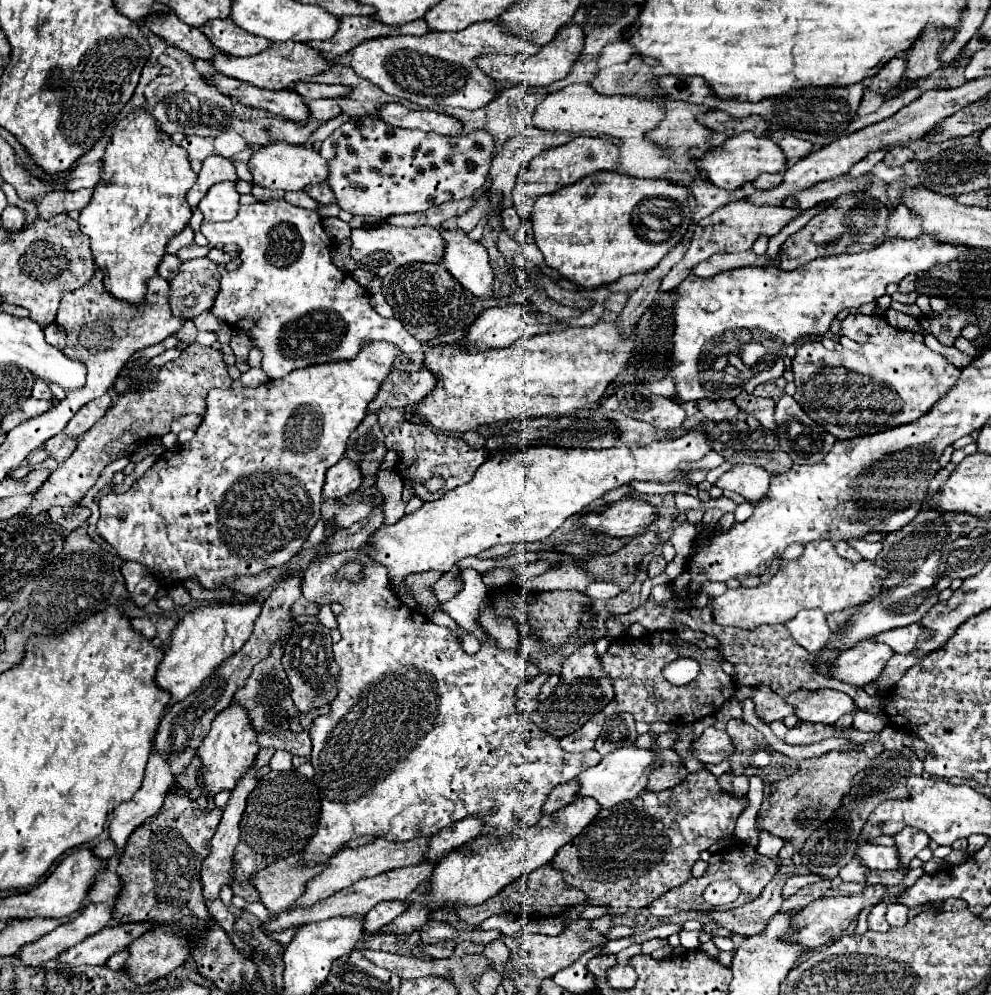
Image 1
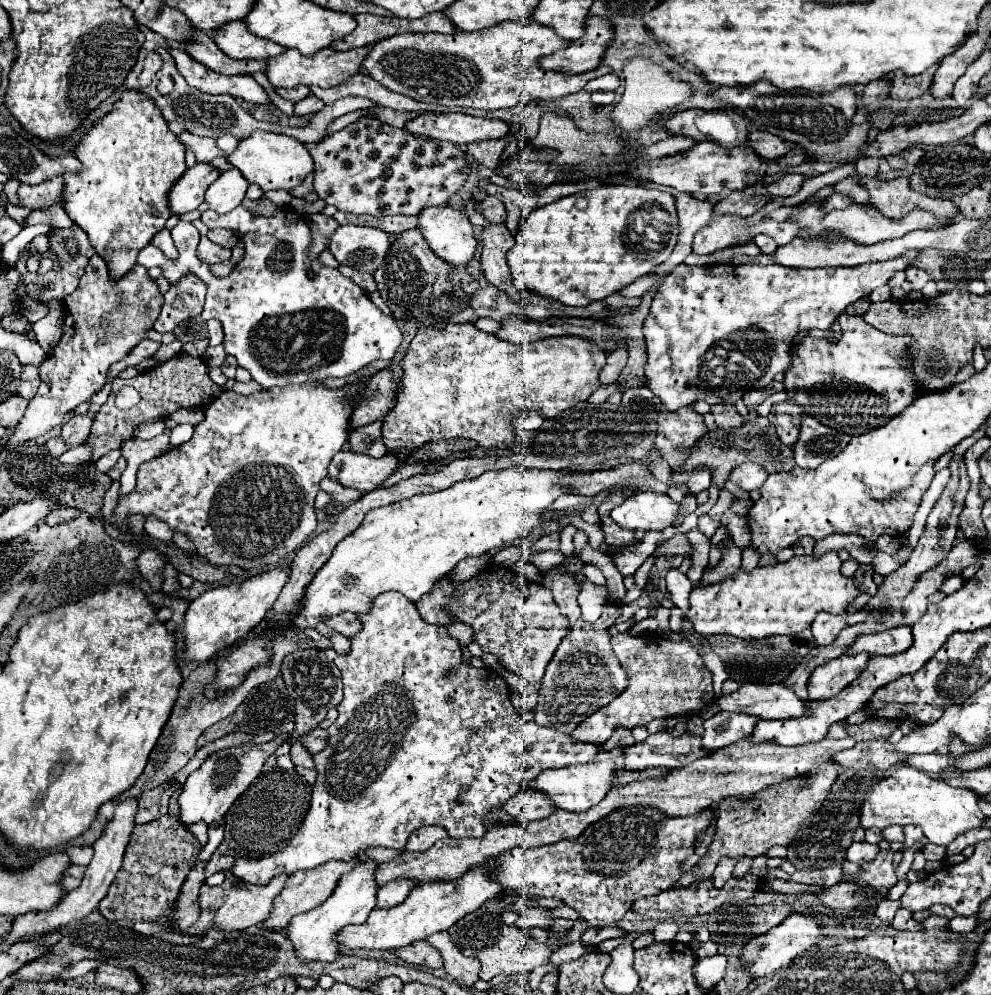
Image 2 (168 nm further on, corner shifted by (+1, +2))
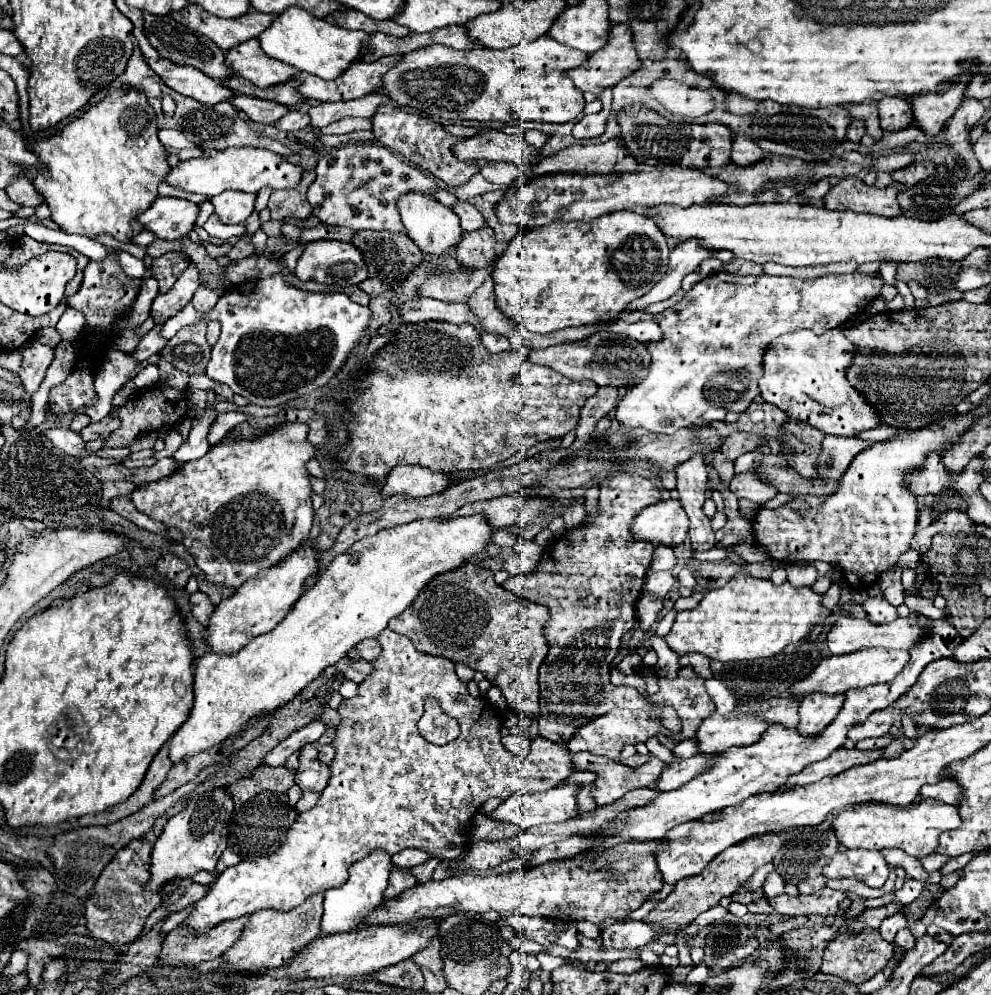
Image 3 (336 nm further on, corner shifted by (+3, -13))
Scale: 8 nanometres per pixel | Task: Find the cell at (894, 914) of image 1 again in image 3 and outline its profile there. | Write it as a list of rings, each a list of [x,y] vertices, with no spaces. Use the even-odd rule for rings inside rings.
[[[902,929],[902,931],[898,931],[894,943],[896,943],[900,949],[904,949],[904,951],[910,951],[910,949],[916,945],[916,941],[914,941],[910,929]]]

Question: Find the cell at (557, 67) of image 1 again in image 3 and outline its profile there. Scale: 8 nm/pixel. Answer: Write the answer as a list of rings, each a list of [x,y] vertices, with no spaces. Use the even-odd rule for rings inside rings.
[[[624,23],[620,25],[614,25],[610,29],[610,39],[608,43],[596,51],[594,55],[590,55],[586,59],[586,63],[582,63],[580,67],[576,69],[570,69],[566,71],[566,75],[580,87],[580,91],[592,91],[592,93],[602,93],[604,89],[608,87],[614,87],[614,83],[620,83],[626,75],[632,75],[638,67],[640,67],[640,59],[638,59],[638,53],[634,49],[634,37],[632,37],[632,31],[630,27],[626,27]]]

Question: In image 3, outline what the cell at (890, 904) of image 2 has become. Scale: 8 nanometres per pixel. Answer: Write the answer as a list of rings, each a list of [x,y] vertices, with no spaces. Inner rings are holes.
[[[896,913],[896,915],[886,917],[886,919],[882,921],[880,935],[882,935],[888,943],[892,943],[892,941],[894,941],[894,935],[896,935],[900,929],[904,929],[904,927],[906,927],[906,917],[904,917],[902,913]]]

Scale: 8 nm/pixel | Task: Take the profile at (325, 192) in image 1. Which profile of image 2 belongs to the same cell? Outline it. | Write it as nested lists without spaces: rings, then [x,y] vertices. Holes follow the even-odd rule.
[[[312,174],[306,176],[306,180],[304,180],[300,186],[296,186],[296,188],[292,190],[292,196],[306,198],[308,202],[316,202],[316,200],[318,200],[318,196],[314,194],[314,186],[312,186]]]

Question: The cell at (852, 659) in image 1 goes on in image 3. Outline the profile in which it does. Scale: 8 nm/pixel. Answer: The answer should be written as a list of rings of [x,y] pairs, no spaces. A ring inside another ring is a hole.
[[[814,693],[808,695],[800,701],[800,723],[796,727],[796,731],[802,737],[816,737],[820,735],[838,715],[838,711],[842,709],[844,703],[844,695],[822,695],[822,693]]]

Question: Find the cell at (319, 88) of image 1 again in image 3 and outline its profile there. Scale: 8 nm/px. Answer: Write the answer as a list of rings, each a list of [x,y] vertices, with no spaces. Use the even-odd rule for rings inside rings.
[[[234,95],[234,99],[230,99],[230,103],[244,111],[252,121],[258,123],[276,123],[282,115],[288,113],[288,107],[274,103],[274,101],[262,101],[256,97],[246,97],[246,95]]]

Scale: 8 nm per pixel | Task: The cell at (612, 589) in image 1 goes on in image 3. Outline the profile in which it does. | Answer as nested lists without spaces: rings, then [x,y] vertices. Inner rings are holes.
[[[654,633],[648,635],[648,643],[652,645],[652,649],[658,655],[658,663],[656,663],[656,673],[660,677],[676,677],[680,671],[680,663],[678,663],[678,655],[674,655],[674,651],[670,651],[670,647],[666,647],[666,641]]]

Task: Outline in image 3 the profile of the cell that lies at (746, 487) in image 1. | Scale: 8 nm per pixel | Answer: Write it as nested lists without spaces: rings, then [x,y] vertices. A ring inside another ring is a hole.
[[[744,471],[744,473],[736,473],[730,481],[730,491],[738,497],[738,499],[748,499],[752,503],[764,505],[766,501],[774,499],[778,489],[774,485],[766,485],[762,483],[754,471]]]

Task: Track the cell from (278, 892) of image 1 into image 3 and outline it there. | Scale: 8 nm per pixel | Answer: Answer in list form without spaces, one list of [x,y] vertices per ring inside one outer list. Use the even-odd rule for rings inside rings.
[[[248,917],[224,921],[210,929],[206,935],[190,935],[186,929],[174,929],[162,941],[162,951],[158,955],[160,965],[182,967],[182,965],[198,965],[204,961],[218,959],[234,941],[240,937],[244,923]]]

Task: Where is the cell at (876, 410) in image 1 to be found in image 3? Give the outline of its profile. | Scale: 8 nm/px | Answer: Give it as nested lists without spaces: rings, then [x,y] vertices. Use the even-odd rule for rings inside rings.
[[[830,329],[826,335],[814,335],[812,331],[780,335],[770,341],[770,347],[764,351],[764,375],[758,381],[760,395],[766,403],[782,409],[790,419],[804,421],[826,435],[854,437],[874,429],[880,425],[880,417],[854,387],[848,387],[844,375],[854,357],[854,347],[844,337],[842,329]]]

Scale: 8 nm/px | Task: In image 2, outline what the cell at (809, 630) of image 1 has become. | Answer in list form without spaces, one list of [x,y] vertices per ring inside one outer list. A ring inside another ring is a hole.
[[[864,608],[864,610],[856,612],[856,614],[840,614],[840,616],[832,616],[832,614],[828,614],[828,612],[818,612],[818,614],[816,614],[816,620],[814,620],[812,626],[810,626],[812,636],[814,636],[814,644],[818,644],[818,646],[820,646],[820,644],[822,644],[822,646],[830,644],[844,626],[864,622],[868,612],[874,612],[874,614],[876,614],[876,610],[872,610],[872,608]]]

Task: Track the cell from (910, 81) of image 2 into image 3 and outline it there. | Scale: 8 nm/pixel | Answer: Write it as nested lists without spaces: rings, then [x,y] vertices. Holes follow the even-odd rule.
[[[906,99],[878,101],[878,115],[880,115],[880,127],[884,131],[900,131],[914,121],[910,103]]]

